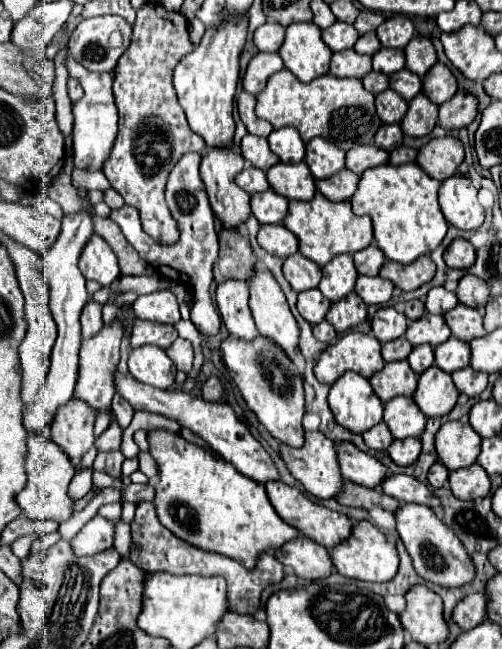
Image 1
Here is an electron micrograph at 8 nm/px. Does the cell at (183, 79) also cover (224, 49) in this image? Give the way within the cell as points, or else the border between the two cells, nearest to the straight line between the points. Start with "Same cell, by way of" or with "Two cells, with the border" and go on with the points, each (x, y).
Same cell, by way of (208, 63)

